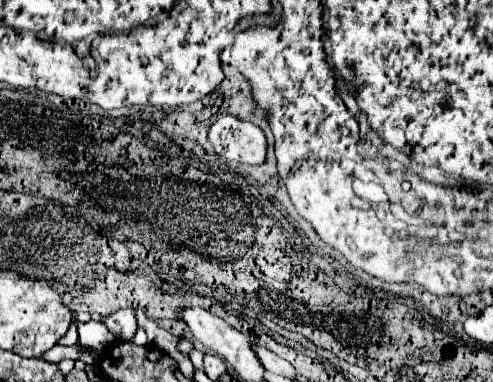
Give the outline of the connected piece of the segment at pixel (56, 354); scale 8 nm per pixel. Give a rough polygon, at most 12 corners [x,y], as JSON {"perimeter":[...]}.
{"perimeter":[[61,345],[43,353],[45,361],[59,363],[63,359],[77,359],[75,347]]}

